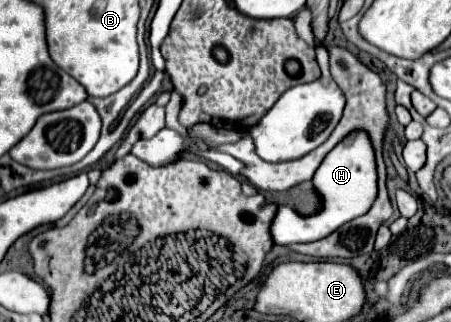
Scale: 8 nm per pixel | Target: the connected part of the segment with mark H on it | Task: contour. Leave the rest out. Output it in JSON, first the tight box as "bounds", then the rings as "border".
{"bounds":[271,133,377,245],"border":[[[353,133],[345,137],[331,153],[323,159],[319,169],[313,175],[313,187],[321,195],[321,209],[315,217],[301,217],[287,213],[287,207],[279,207],[277,215],[271,223],[271,237],[277,245],[291,243],[311,243],[327,237],[347,221],[361,217],[369,211],[377,197],[377,173],[375,173],[375,155],[371,143],[367,141],[367,133]]]}

